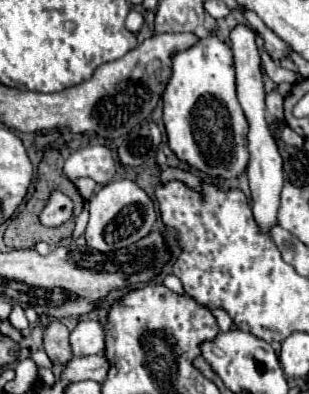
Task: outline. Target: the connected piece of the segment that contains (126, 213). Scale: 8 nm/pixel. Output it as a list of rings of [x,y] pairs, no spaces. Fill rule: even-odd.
[[[129,179],[113,181],[101,187],[89,199],[89,223],[87,223],[85,239],[89,247],[103,253],[113,249],[123,249],[137,243],[145,235],[149,235],[155,221],[157,221],[155,201],[135,181],[129,181]]]

